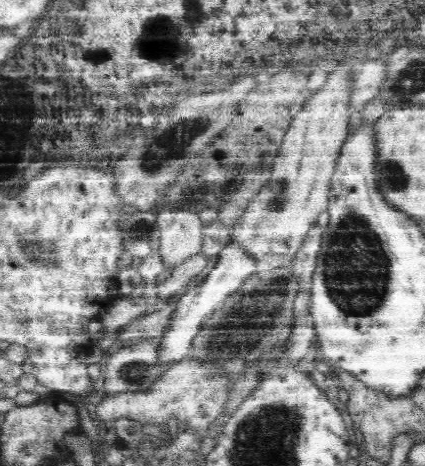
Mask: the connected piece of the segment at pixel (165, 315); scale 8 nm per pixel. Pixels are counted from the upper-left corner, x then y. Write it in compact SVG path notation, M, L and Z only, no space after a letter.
M173 300L172 302L161 303L156 310L149 312L148 314L139 317L131 325L121 328L119 332L123 332L118 336L119 340L138 340L137 336L141 336L143 339L149 339L155 337L160 339L161 332L164 332L171 322L172 316L175 311L180 307L180 300Z

